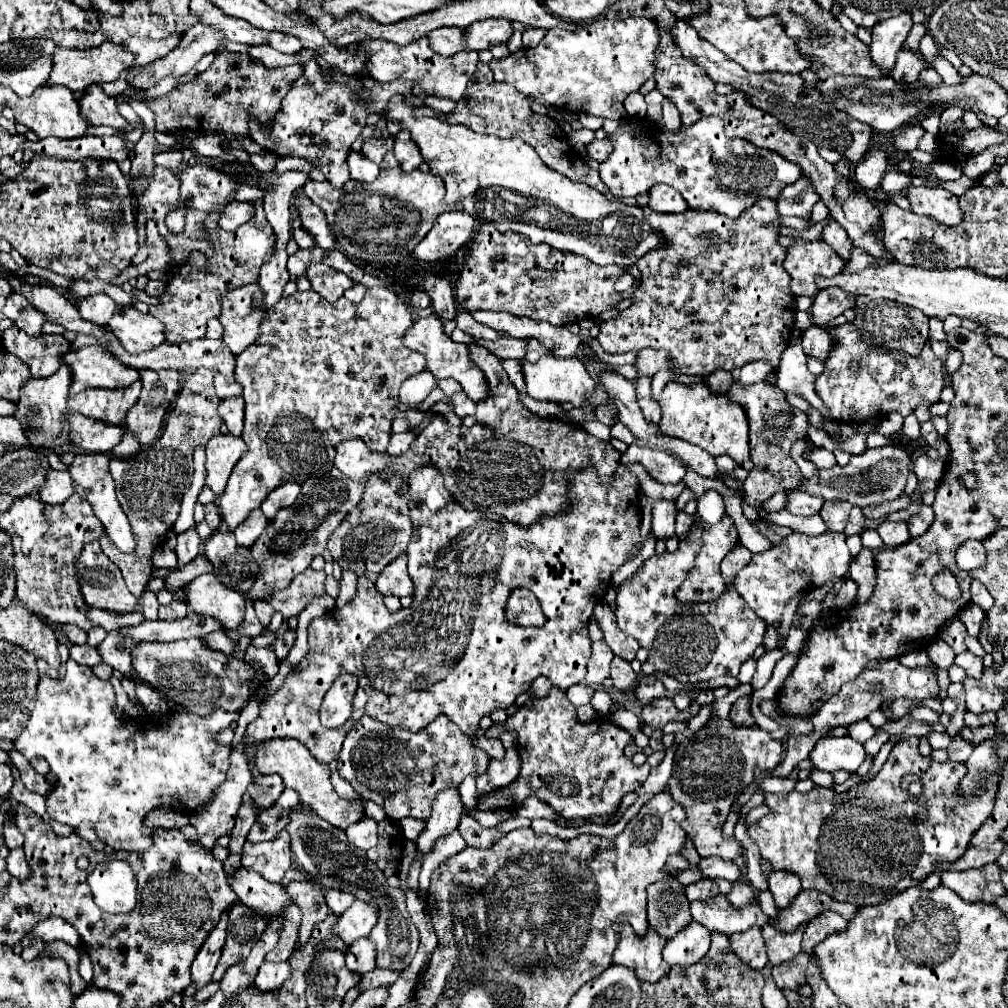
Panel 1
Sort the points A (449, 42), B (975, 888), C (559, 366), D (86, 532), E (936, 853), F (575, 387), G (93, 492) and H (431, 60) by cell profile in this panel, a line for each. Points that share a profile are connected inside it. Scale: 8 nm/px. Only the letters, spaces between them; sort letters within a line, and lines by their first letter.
A
B
C F
D
E
G
H

